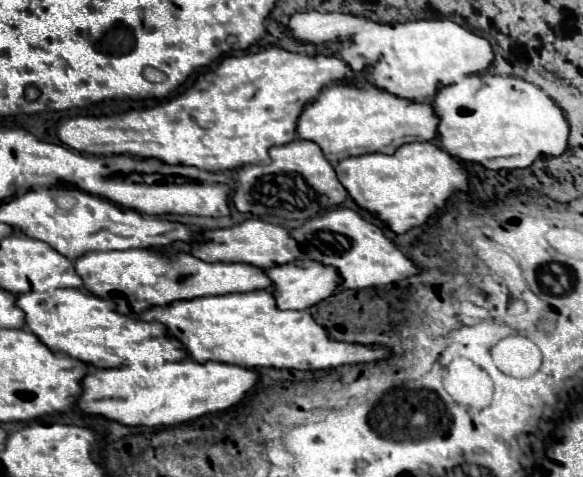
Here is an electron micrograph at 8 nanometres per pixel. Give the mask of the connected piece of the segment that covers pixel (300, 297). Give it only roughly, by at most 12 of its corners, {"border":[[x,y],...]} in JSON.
{"border":[[298,259],[264,271],[278,309],[308,309],[336,291],[334,267]]}

